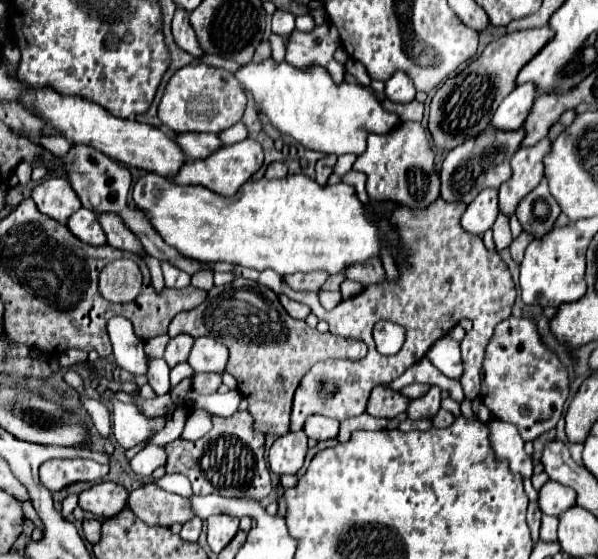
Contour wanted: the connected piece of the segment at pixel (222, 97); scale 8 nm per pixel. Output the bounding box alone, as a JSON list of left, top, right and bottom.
[159,63,247,133]

